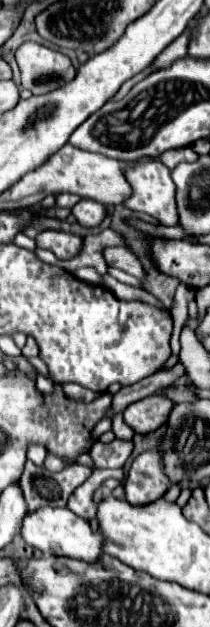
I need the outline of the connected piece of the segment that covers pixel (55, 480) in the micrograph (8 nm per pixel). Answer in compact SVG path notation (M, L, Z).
M26 460L24 472L18 480L28 512L36 512L42 506L66 506L70 494L92 474L88 466L70 464L60 472L48 472L44 466L36 466Z

